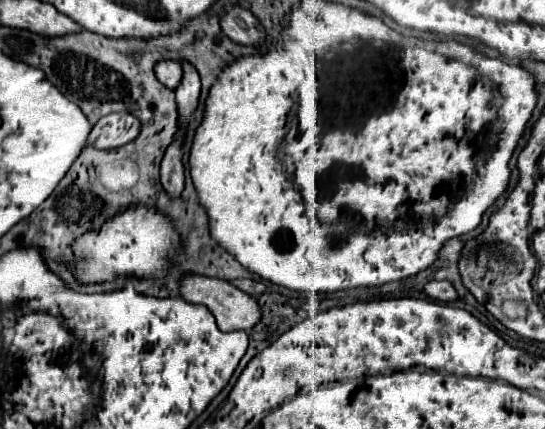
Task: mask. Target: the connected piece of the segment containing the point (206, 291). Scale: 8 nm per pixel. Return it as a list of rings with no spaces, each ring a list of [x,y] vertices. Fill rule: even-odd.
[[[186,277],[180,283],[180,295],[184,301],[190,301],[194,305],[204,305],[210,309],[210,313],[216,317],[216,323],[220,331],[250,331],[256,323],[262,319],[262,309],[258,301],[240,291],[238,287],[230,285],[222,279],[208,279],[208,277]]]

